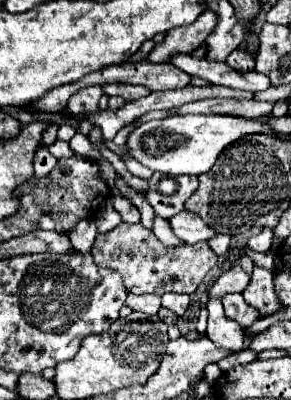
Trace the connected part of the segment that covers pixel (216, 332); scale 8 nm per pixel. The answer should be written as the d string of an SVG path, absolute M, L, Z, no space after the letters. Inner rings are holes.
M210 298L208 304L208 330L206 336L224 350L238 352L244 346L244 328L234 320L228 320L222 310L220 298Z

